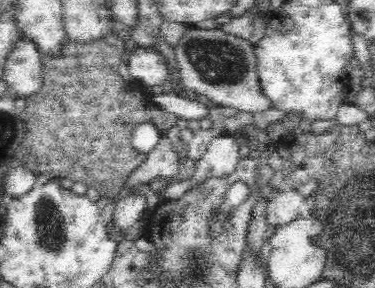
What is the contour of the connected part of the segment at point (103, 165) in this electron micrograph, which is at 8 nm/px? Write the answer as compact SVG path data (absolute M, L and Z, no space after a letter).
M107 35L102 41L80 45L65 41L62 53L56 57L41 57L43 85L40 92L28 97L25 109L20 111L25 132L21 146L25 167L36 175L43 173L52 179L68 177L80 181L87 187L95 187L98 195L114 196L124 189L128 179L134 175L147 154L138 152L132 143L134 129L142 123L151 123L160 132L166 132L175 124L182 124L178 116L158 109L148 99L142 99L138 91L133 91L118 74L118 65L124 61L124 51L128 44L117 36Z

